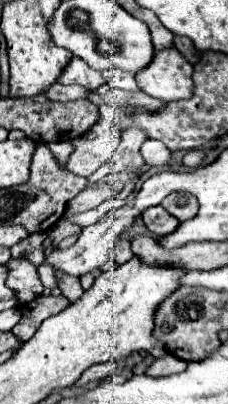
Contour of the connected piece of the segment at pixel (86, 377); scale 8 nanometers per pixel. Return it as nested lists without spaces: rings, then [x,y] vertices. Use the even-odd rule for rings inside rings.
[[[113,361],[105,363],[105,365],[93,365],[93,367],[89,367],[89,369],[83,373],[83,377],[79,379],[79,383],[85,385],[85,383],[89,383],[89,381],[107,379],[109,375],[113,375],[113,371],[115,371],[115,363],[113,363]]]

